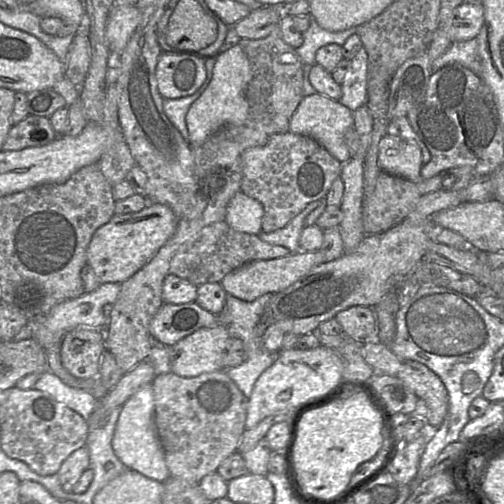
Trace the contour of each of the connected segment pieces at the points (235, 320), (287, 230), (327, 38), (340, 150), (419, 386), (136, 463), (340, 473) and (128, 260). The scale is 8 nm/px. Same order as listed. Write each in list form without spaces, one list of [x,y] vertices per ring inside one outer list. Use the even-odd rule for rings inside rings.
[[[226,293],[226,306],[229,312],[227,329],[230,338],[242,342],[261,342],[258,336],[258,323],[272,293],[267,293],[253,301],[244,301]]]
[[[324,198],[309,203],[283,228],[271,232],[261,231],[258,236],[268,244],[283,246],[287,248],[290,253],[301,252],[302,250],[299,247],[299,237],[305,228],[305,219],[311,211],[315,210],[322,203],[326,203],[326,200],[324,200]]]
[[[313,19],[310,26],[302,33],[303,42],[296,48],[296,52],[302,63],[312,66],[315,63],[317,50],[327,44],[343,45],[344,42],[356,33],[356,28],[349,28],[339,32],[331,32],[321,28]]]
[[[316,92],[303,97],[291,117],[289,131],[294,134],[312,137],[338,161],[345,163],[351,158],[351,155],[345,143],[344,135],[353,126],[354,115],[347,106],[338,100],[333,100]]]
[[[402,360],[402,367],[396,377],[425,401],[429,410],[427,428],[436,430],[444,421],[449,408],[448,392],[441,379],[427,366],[413,360]]]
[[[152,383],[142,386],[120,408],[112,448],[119,461],[128,469],[162,483],[170,477],[154,420]]]
[[[363,392],[305,413],[296,430],[291,483],[301,496],[329,500],[347,488],[359,466],[381,449],[381,416]]]
[[[149,202],[142,210],[134,213],[115,214],[93,234],[87,248],[87,264],[94,270],[100,283],[121,284],[147,264],[158,250],[171,238],[176,229],[176,218],[170,207]]]

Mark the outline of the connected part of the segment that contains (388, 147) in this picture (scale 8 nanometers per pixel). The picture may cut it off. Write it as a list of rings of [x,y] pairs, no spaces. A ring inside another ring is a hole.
[[[386,134],[378,146],[379,167],[388,173],[419,181],[423,166],[421,148],[409,140]]]

